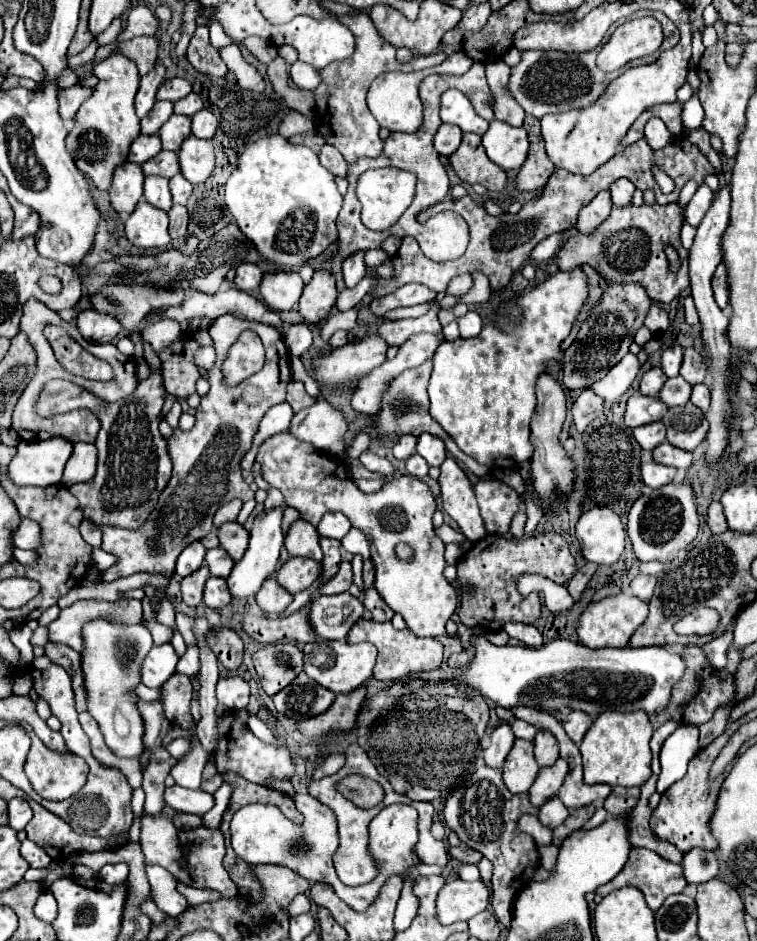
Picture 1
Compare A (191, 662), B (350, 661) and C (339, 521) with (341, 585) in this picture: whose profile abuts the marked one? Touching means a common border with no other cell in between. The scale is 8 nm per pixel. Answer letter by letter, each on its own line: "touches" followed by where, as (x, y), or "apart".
A: apart
B: apart
C: apart

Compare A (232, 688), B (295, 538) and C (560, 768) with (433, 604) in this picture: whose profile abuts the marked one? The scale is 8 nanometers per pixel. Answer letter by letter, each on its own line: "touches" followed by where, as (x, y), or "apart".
A: apart
B: touches (308, 521)
C: apart

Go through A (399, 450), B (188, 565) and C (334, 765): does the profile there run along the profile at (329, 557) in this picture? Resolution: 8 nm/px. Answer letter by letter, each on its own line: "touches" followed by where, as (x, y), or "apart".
A: apart
B: apart
C: apart

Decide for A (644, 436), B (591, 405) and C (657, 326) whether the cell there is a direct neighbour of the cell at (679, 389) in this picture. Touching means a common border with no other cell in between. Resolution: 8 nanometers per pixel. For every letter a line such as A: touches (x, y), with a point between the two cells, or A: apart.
A: apart
B: apart
C: apart

